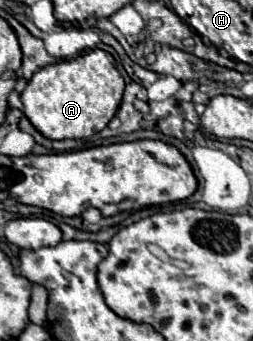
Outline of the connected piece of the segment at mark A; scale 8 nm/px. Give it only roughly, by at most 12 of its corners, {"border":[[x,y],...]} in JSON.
{"border":[[102,49],[42,67],[20,93],[48,139],[88,139],[124,79]]}

